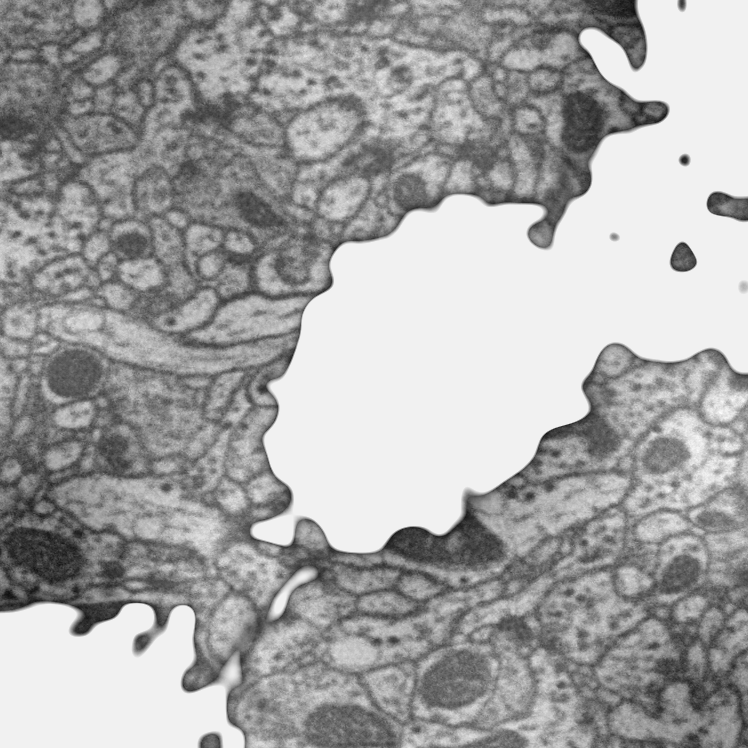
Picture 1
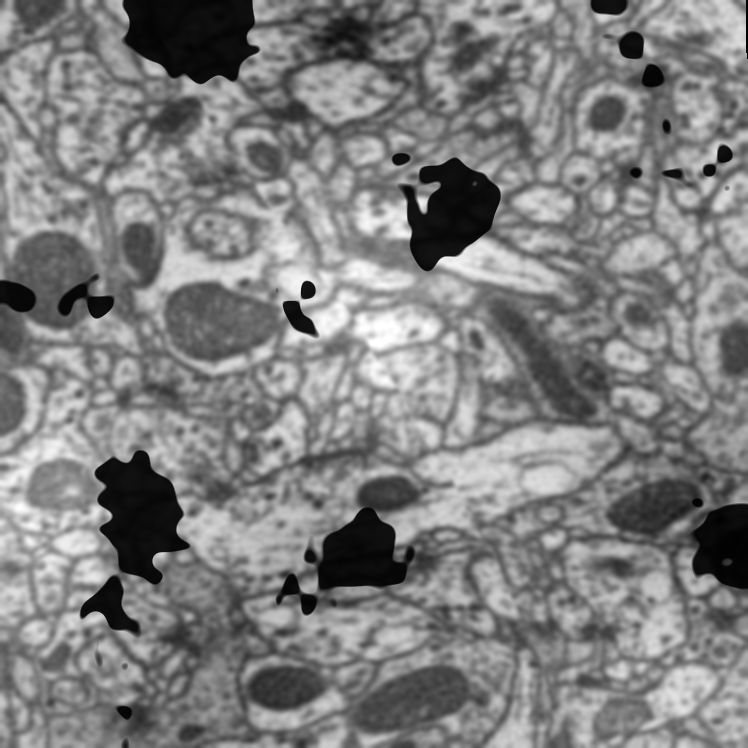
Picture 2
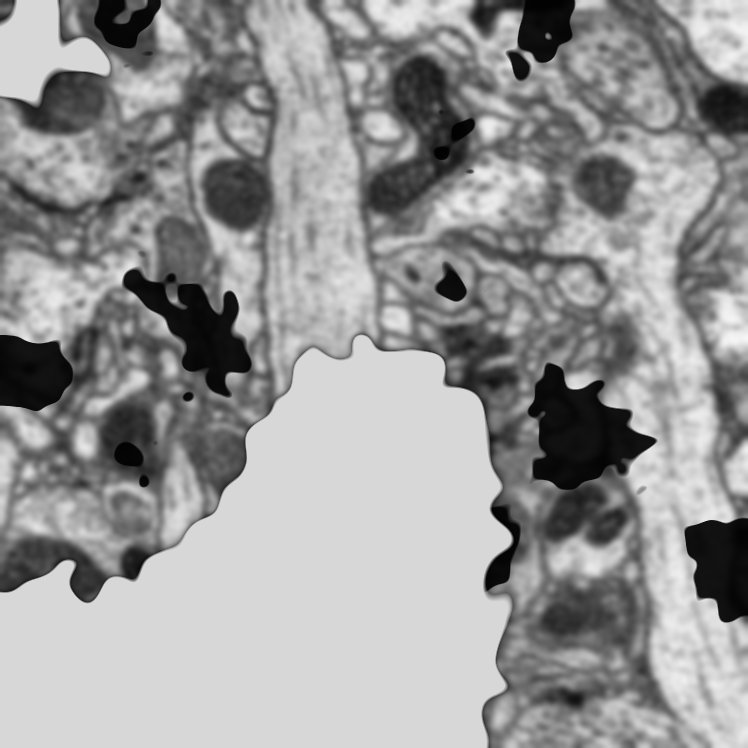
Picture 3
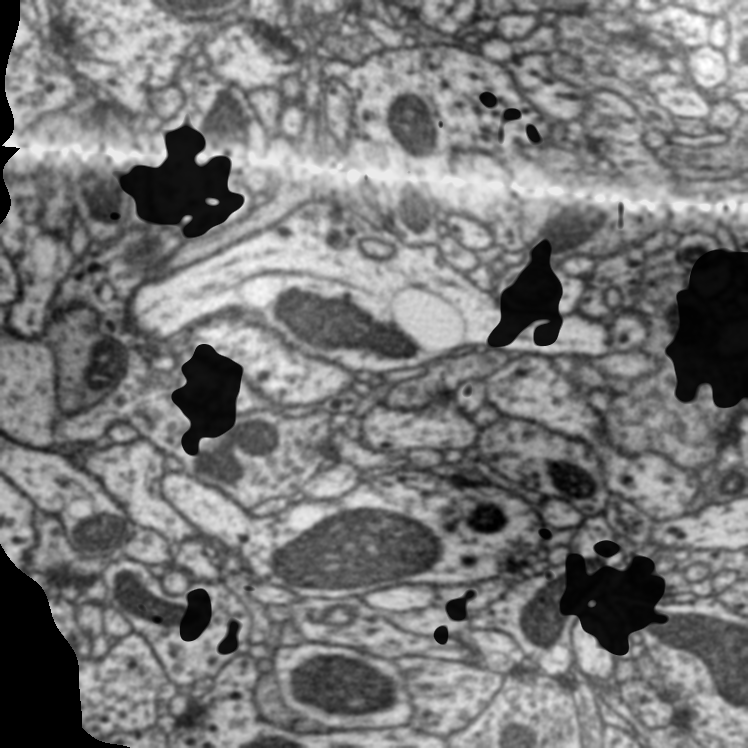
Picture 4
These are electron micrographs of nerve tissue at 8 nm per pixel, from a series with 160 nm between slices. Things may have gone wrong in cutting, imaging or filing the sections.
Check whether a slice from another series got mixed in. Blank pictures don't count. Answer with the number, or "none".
3

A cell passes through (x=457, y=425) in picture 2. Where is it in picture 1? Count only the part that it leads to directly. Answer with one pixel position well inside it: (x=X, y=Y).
(x=231, y=497)

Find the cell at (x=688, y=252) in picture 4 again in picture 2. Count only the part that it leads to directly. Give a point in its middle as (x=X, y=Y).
(x=580, y=174)

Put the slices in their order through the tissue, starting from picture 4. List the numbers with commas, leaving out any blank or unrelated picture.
4, 1, 2

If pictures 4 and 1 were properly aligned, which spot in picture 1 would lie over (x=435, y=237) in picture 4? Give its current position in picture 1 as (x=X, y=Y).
(x=390, y=214)

